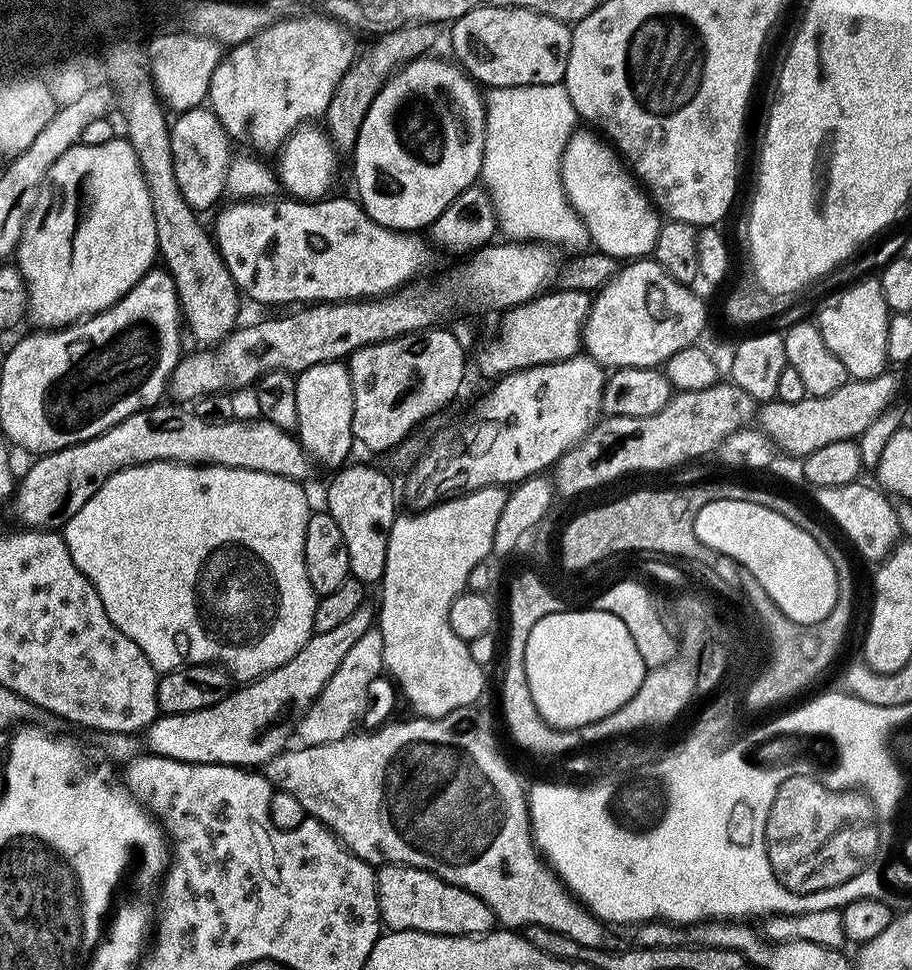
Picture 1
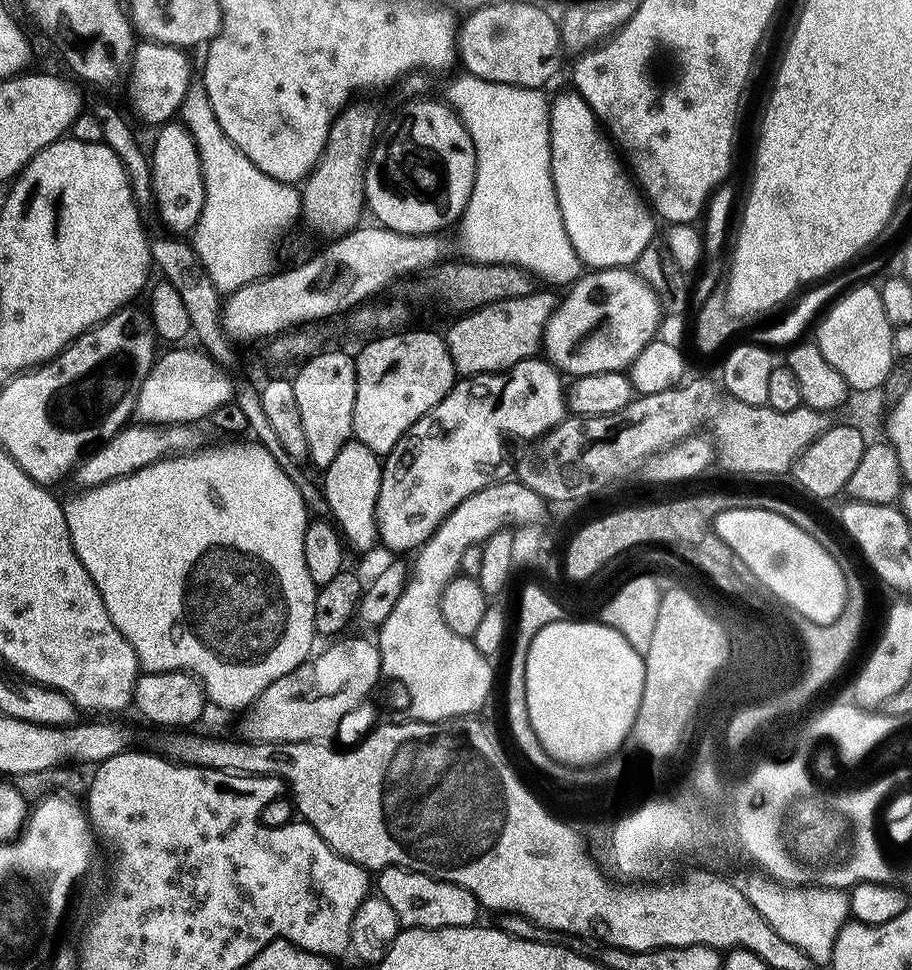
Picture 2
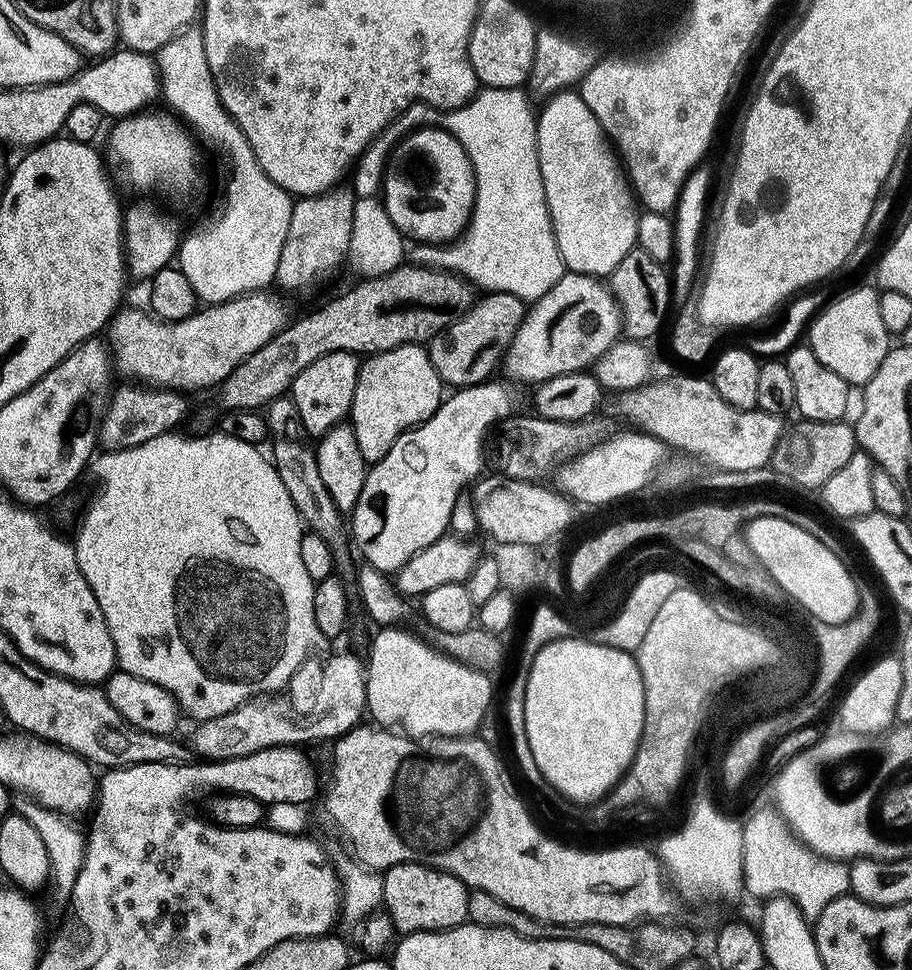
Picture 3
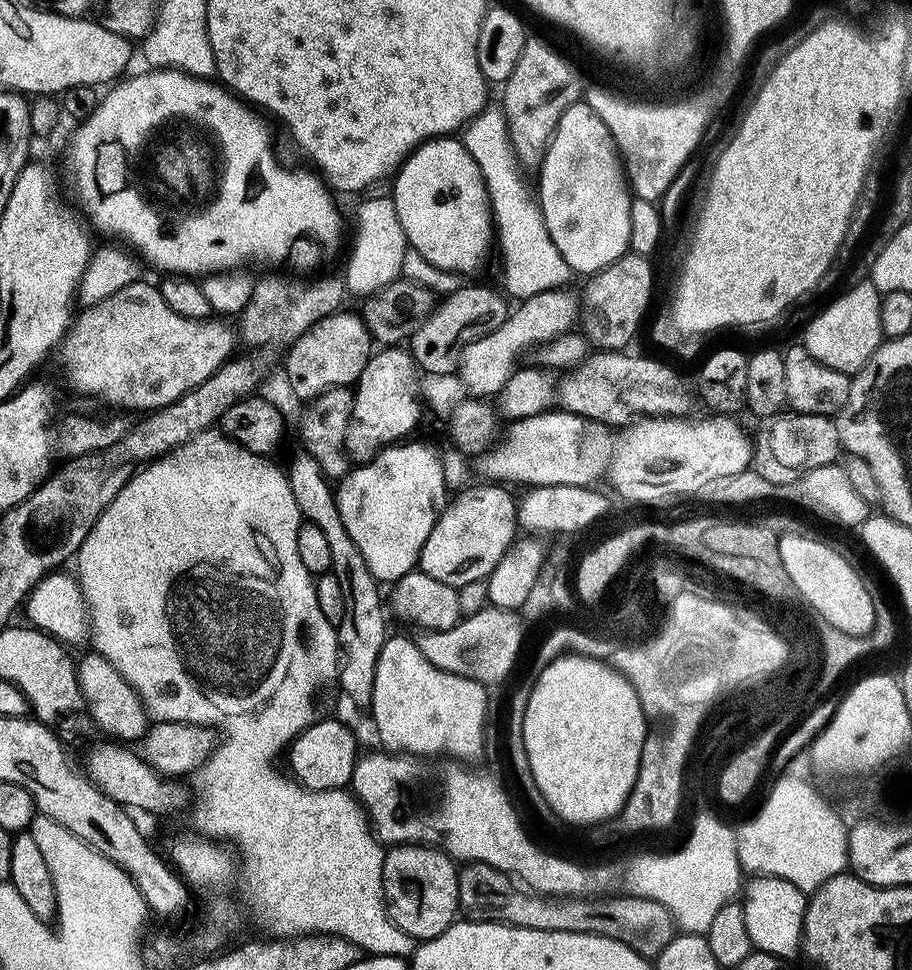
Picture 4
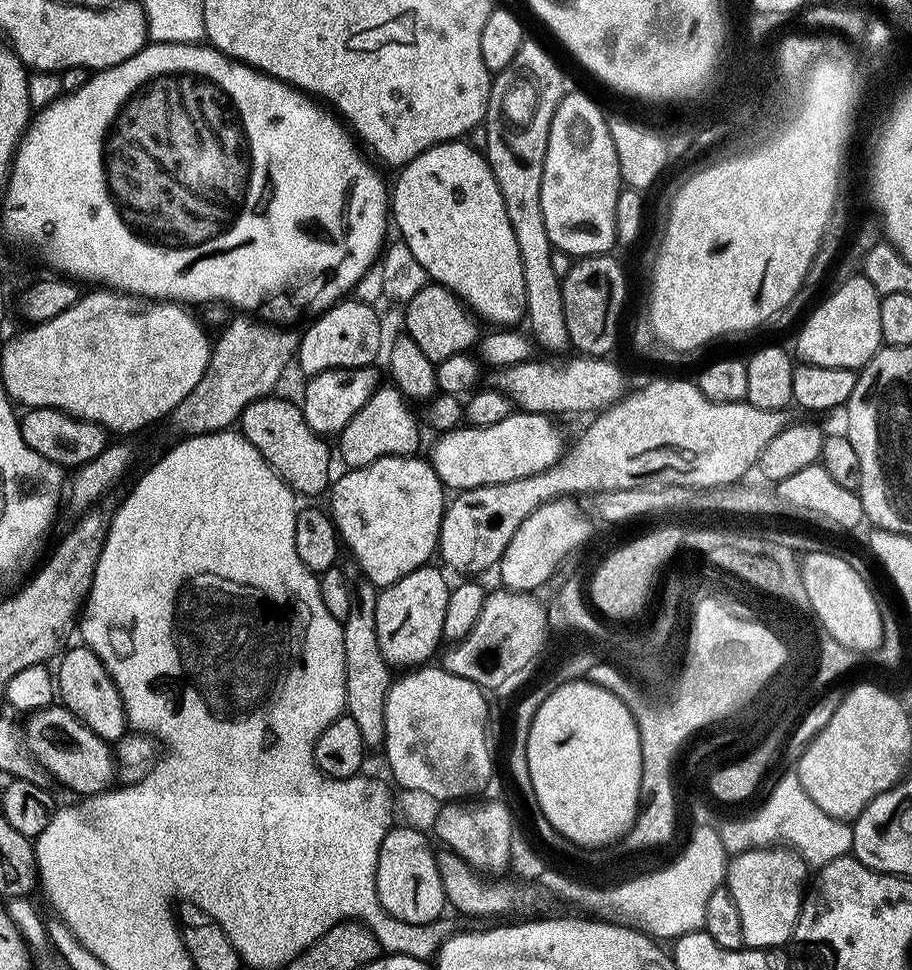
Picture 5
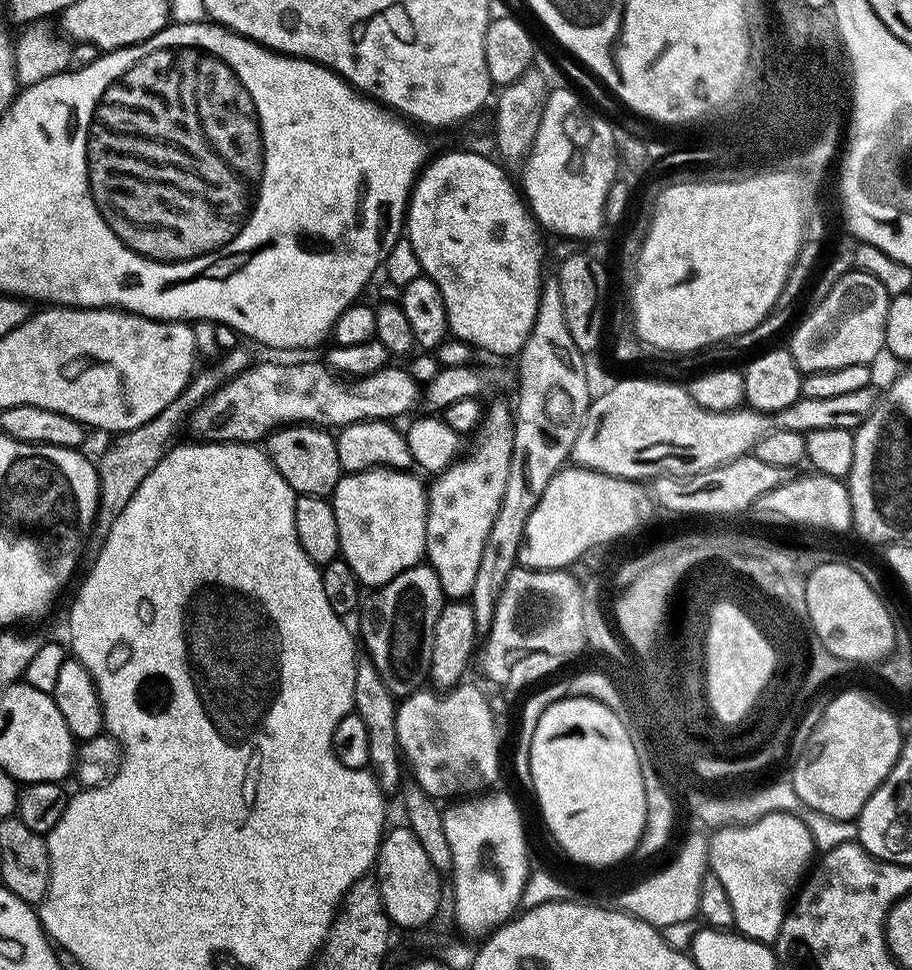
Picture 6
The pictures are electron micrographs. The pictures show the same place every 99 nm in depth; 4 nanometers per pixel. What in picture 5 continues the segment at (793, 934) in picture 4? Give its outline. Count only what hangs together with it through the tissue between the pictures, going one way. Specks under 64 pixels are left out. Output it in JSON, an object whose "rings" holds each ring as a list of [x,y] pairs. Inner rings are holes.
{"rings":[[[757,846],[731,857],[726,868],[726,887],[742,917],[742,934],[747,947],[779,949],[791,941],[806,895],[808,871],[804,857],[788,846]]]}

